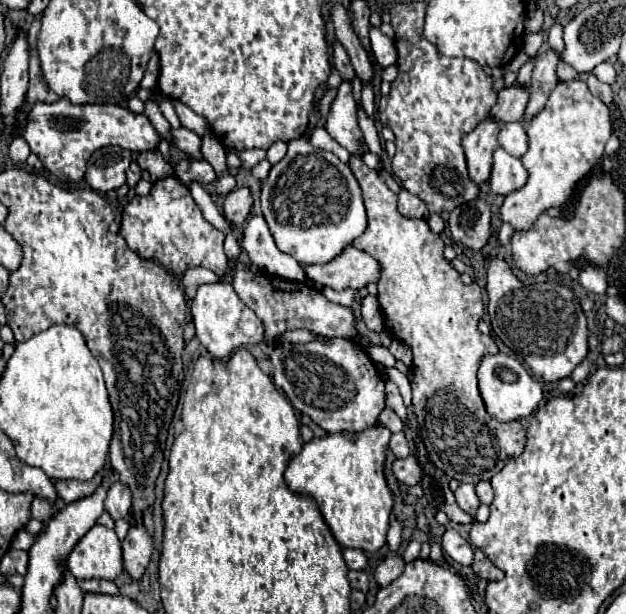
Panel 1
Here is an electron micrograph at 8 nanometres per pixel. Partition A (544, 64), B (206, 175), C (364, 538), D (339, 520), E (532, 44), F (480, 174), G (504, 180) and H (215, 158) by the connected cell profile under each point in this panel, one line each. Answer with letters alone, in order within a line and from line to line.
A
B
C D
E
F
G
H

